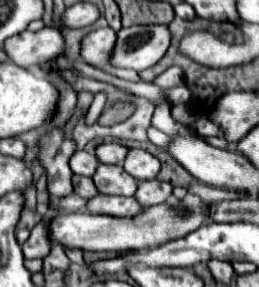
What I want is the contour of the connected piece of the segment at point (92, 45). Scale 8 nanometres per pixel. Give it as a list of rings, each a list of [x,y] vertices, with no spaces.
[[[100,27],[100,29],[90,31],[82,39],[82,49],[80,49],[82,61],[86,61],[106,73],[112,73],[116,77],[122,77],[128,81],[140,81],[140,75],[136,71],[130,71],[130,69],[118,71],[106,63],[106,59],[110,59],[108,53],[110,53],[110,47],[114,47],[114,41],[116,41],[116,31],[112,31],[110,27]]]

